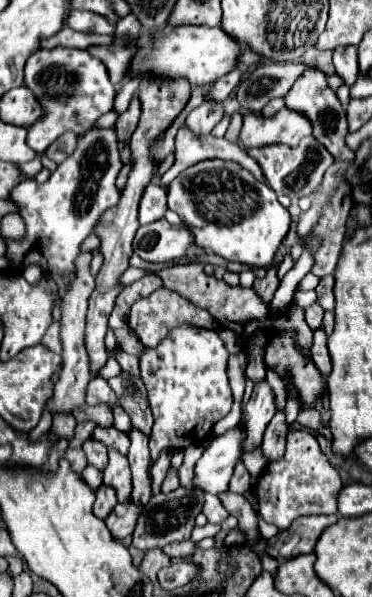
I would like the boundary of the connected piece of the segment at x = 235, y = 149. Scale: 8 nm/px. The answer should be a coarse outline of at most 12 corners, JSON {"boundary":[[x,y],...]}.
{"boundary":[[177,132],[175,164],[163,174],[169,182],[187,166],[223,158],[239,162],[265,182],[259,164],[225,138]]}

